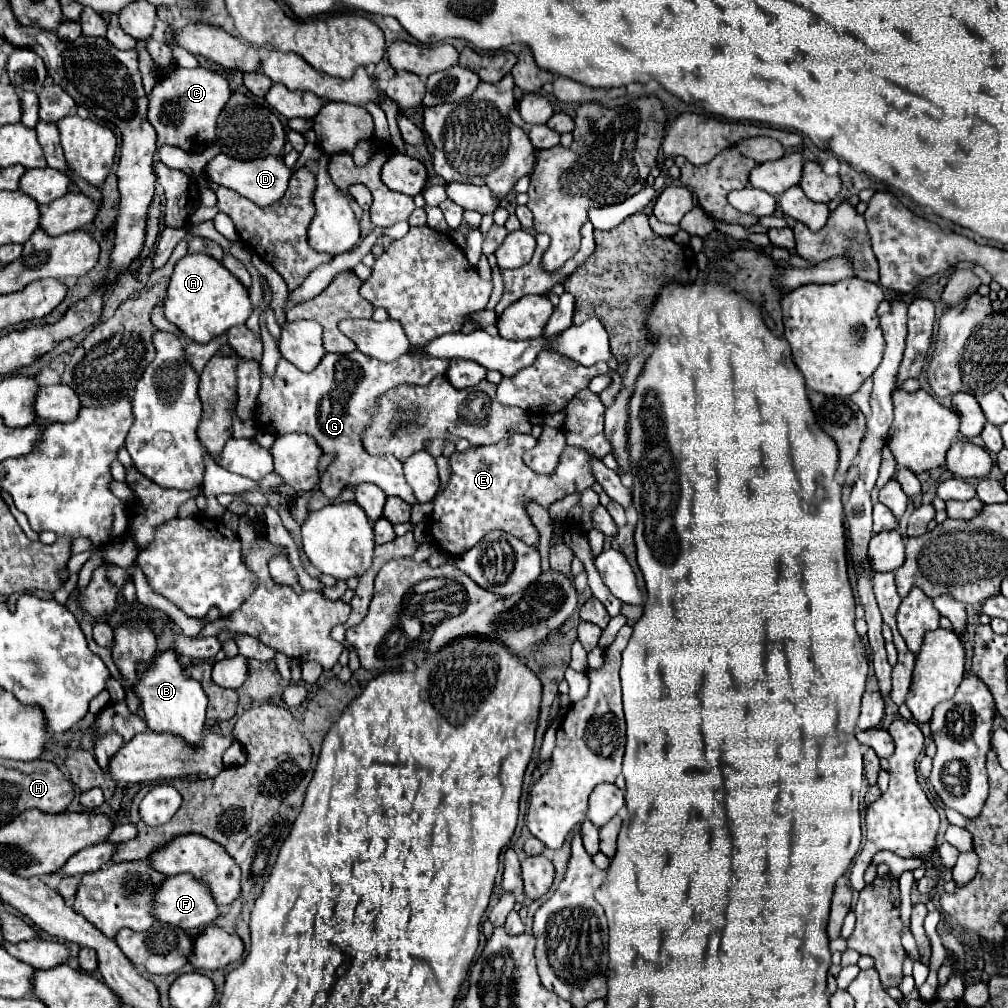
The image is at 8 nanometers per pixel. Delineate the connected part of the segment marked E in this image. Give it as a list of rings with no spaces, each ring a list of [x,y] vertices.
[[[513,435],[495,445],[485,445],[469,449],[465,453],[451,455],[451,479],[447,489],[439,491],[435,497],[435,507],[429,517],[429,531],[435,545],[449,553],[461,555],[483,539],[485,533],[501,529],[521,539],[525,545],[539,543],[539,531],[533,527],[523,503],[533,499],[543,507],[549,507],[553,501],[563,499],[571,493],[581,493],[595,483],[589,469],[591,455],[579,447],[567,447],[557,471],[553,475],[533,475],[533,471],[523,463],[521,455],[527,449],[533,449],[537,439],[531,435]]]

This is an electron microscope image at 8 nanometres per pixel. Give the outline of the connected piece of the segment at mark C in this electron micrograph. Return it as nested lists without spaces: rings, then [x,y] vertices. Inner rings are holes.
[[[177,67],[173,73],[163,75],[149,93],[149,111],[147,111],[147,119],[157,131],[157,147],[173,145],[183,151],[199,151],[207,143],[213,143],[217,117],[223,111],[225,103],[229,101],[229,95],[231,91],[227,79],[203,67],[195,67],[195,69]],[[167,105],[173,105],[177,111],[181,109],[181,113],[165,115]]]

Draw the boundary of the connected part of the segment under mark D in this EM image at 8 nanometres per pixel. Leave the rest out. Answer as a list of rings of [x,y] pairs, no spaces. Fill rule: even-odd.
[[[219,153],[205,165],[205,177],[217,185],[237,191],[239,195],[247,197],[249,201],[257,203],[259,207],[267,207],[267,205],[275,203],[277,199],[281,199],[283,193],[287,191],[291,169],[285,167],[285,163],[273,155],[263,157],[263,159],[253,159],[253,161],[239,161],[239,159]]]

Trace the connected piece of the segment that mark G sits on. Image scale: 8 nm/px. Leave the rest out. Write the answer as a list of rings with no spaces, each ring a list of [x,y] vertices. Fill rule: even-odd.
[[[353,351],[345,355],[325,353],[315,371],[303,373],[289,361],[281,359],[273,377],[261,371],[261,389],[255,403],[257,421],[262,430],[272,435],[287,435],[293,431],[307,433],[315,439],[323,453],[334,457],[331,466],[321,476],[320,490],[327,497],[337,497],[347,485],[375,483],[383,489],[385,495],[395,495],[415,505],[417,499],[403,477],[401,463],[393,455],[369,455],[363,449],[361,433],[365,431],[365,427],[369,427],[371,417],[377,413],[379,399],[381,395],[385,395],[387,389],[405,383],[425,385],[435,375],[443,375],[447,371],[447,363],[447,359],[415,357],[411,353],[401,355],[401,359],[397,361],[383,363],[363,355],[361,351]]]

